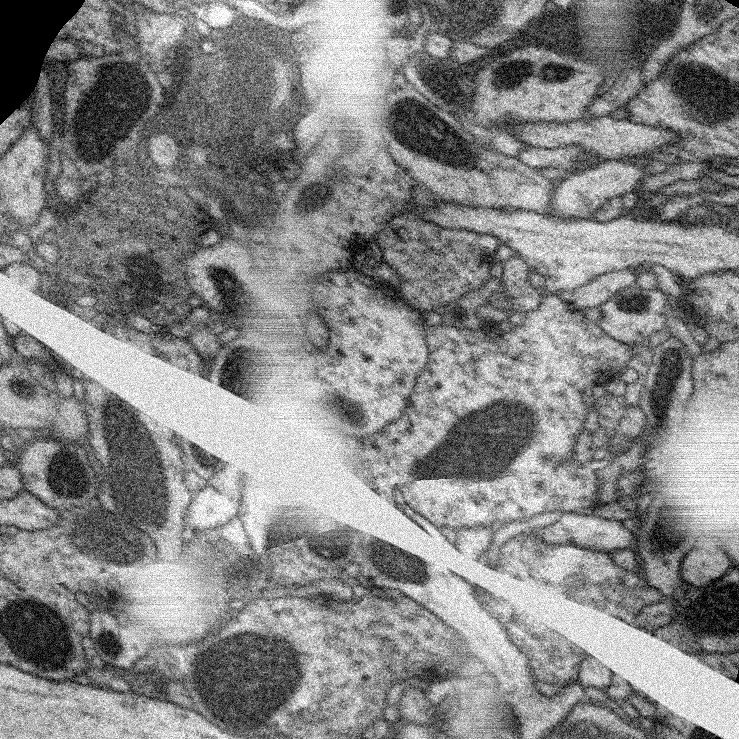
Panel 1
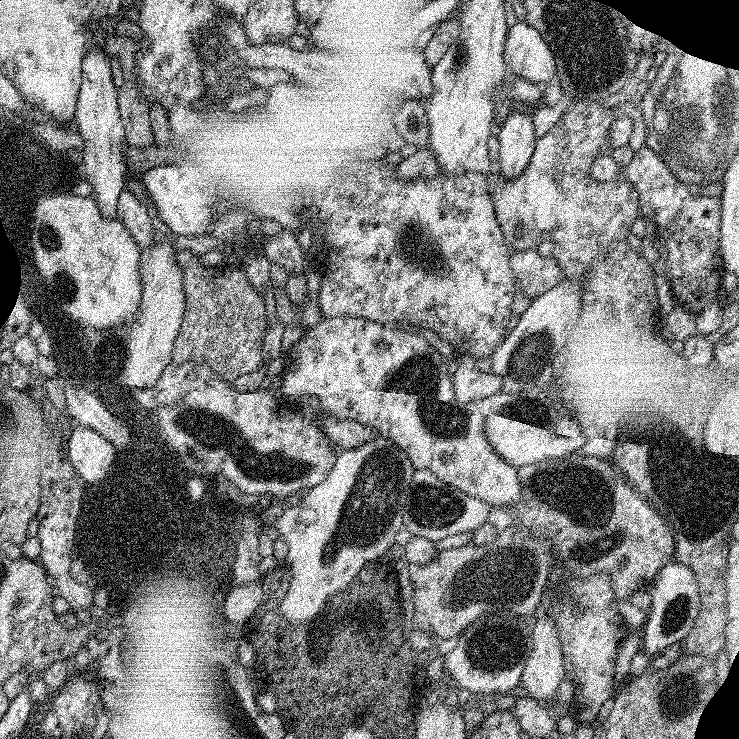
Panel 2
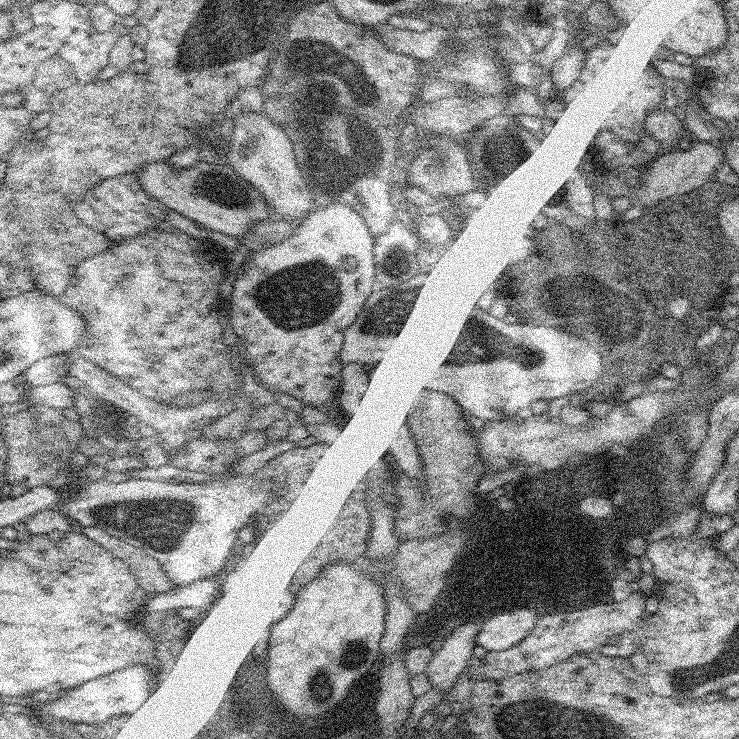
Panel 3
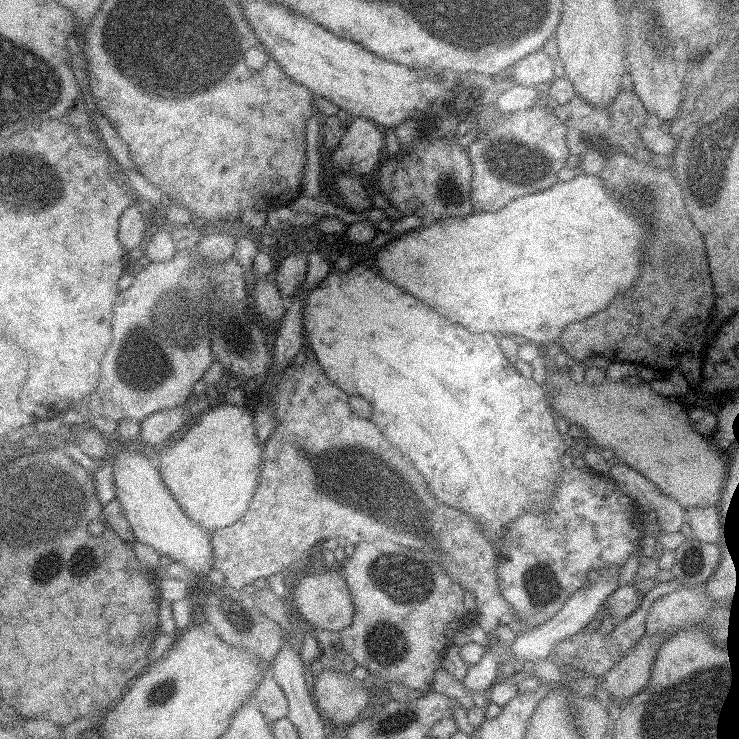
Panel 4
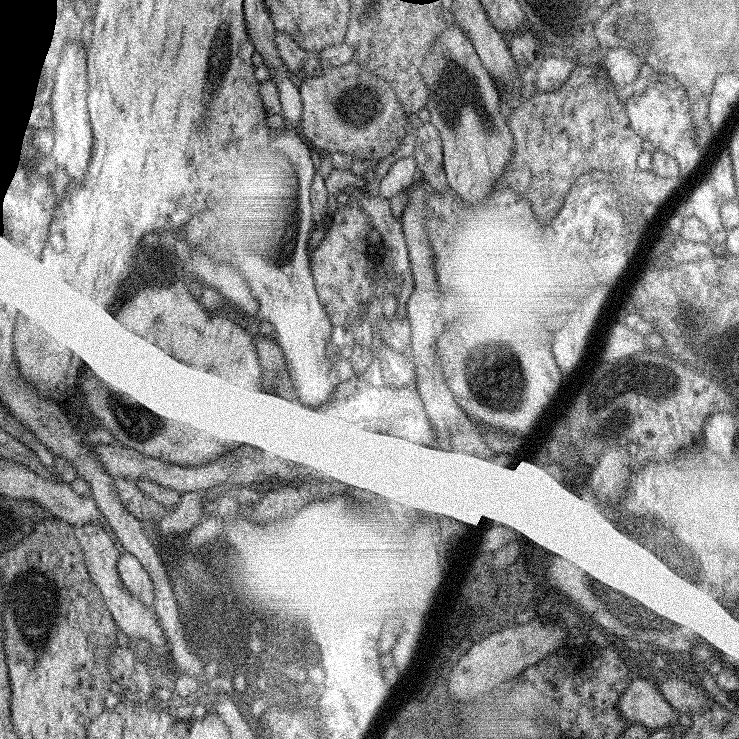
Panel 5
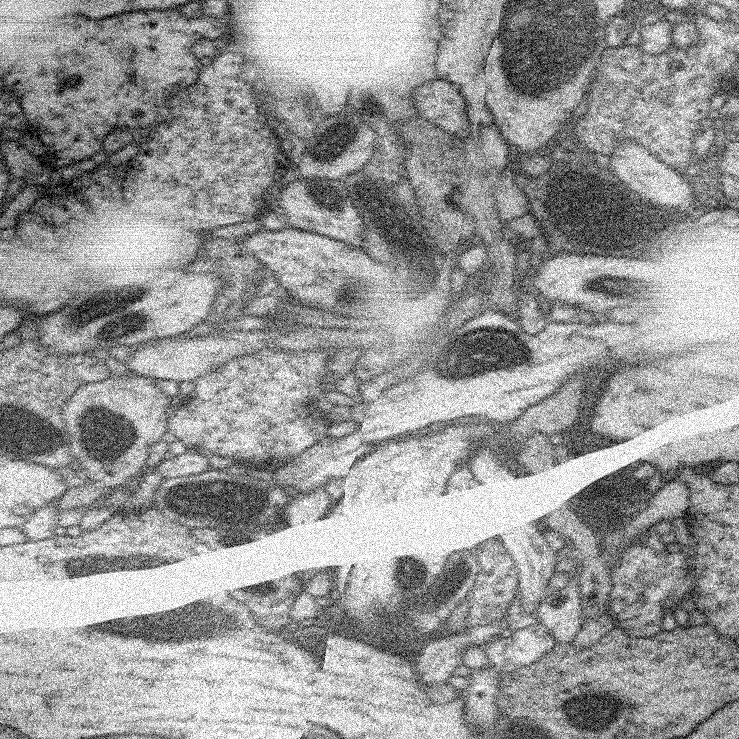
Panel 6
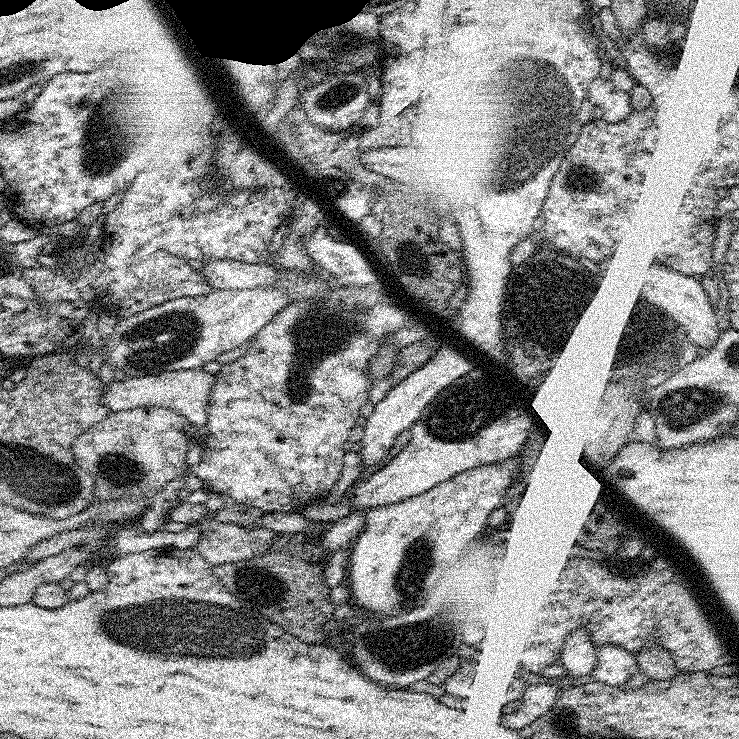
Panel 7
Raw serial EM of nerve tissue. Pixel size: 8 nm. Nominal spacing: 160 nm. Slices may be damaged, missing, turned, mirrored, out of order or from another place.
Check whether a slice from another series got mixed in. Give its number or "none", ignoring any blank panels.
4

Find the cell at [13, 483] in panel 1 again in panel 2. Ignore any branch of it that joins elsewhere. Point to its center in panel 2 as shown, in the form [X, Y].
[534, 720]

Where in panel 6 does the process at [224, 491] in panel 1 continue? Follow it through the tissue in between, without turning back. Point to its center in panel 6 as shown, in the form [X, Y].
[329, 276]

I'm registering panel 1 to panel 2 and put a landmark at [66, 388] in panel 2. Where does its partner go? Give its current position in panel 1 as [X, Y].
[399, 41]

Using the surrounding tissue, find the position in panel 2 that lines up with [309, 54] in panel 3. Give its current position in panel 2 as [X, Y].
[637, 517]

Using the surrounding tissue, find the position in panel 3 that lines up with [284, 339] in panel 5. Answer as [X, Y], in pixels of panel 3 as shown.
[274, 500]

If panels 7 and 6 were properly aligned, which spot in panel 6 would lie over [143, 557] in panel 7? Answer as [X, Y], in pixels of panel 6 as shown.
[125, 507]

